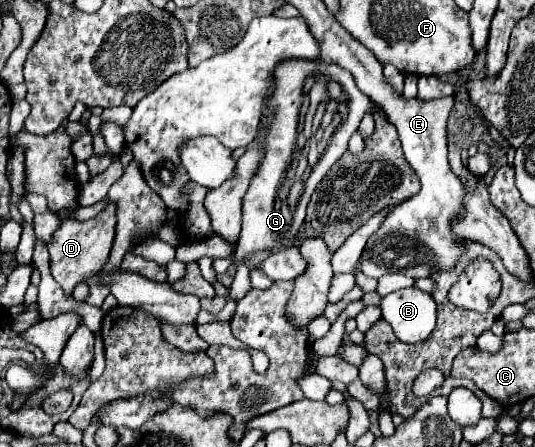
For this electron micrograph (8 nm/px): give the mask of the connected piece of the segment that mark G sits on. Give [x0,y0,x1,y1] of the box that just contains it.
[213,62,386,274]

